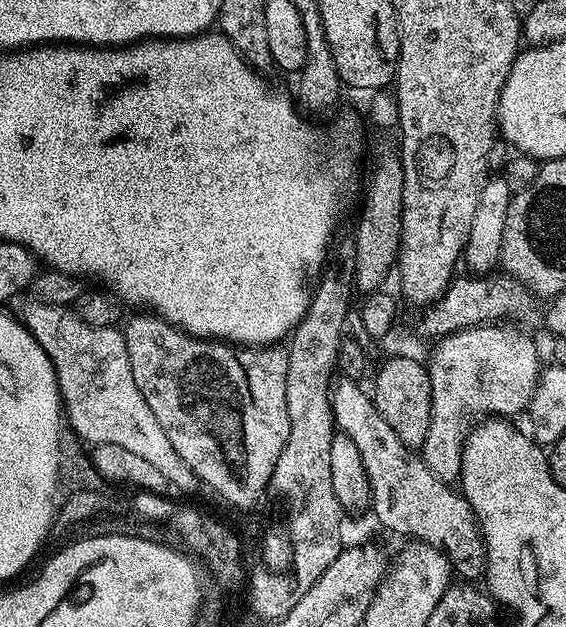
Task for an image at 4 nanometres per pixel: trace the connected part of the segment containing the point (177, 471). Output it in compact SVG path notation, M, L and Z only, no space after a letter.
M38 298L32 300L23 306L20 320L52 362L64 415L78 439L90 446L111 444L129 450L156 466L167 485L175 484L182 492L192 491L196 485L193 470L172 450L172 442L168 442L160 422L156 422L156 414L148 410L144 394L140 394L136 378L132 378L125 335L114 326L88 326L67 306L43 303Z

